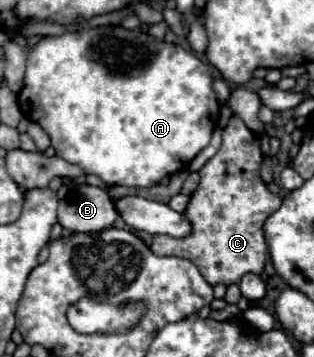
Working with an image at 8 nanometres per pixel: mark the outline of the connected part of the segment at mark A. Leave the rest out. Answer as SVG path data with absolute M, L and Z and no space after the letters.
M97 26L97 28L83 28L77 32L63 32L59 36L43 36L37 44L33 44L27 54L23 88L17 94L17 100L19 100L23 114L31 122L37 122L49 134L51 146L55 148L57 156L61 156L63 160L67 160L71 164L77 164L85 174L97 174L107 186L121 184L121 186L143 186L145 188L145 186L159 184L165 176L185 170L189 166L189 162L199 154L199 150L203 150L209 144L211 132L219 118L219 106L221 106L213 92L211 80L213 78L211 78L209 66L203 64L193 52L189 52L177 44L157 40L141 30L127 30L123 26Z

